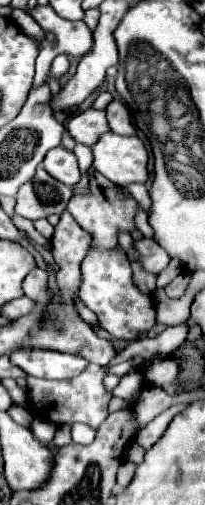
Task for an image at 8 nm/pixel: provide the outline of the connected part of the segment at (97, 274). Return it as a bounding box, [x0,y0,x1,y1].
[68,166,156,340]

